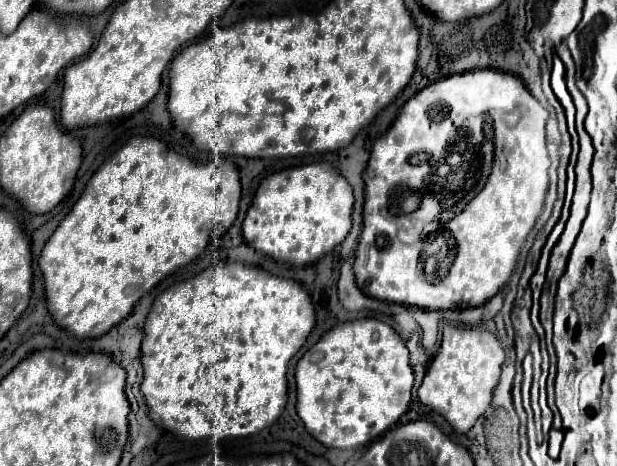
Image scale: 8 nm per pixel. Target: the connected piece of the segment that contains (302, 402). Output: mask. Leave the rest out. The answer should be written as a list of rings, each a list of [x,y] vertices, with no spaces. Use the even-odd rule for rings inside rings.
[[[356,319],[332,327],[296,365],[296,411],[306,431],[326,447],[368,445],[394,427],[410,405],[414,373],[400,335],[378,319]]]

